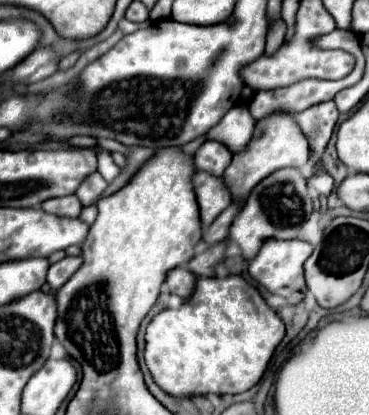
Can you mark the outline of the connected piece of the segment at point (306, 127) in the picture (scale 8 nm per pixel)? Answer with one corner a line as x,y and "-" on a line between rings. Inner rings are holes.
332,100
320,102
316,106
310,106
308,110
296,114
296,124
300,126
302,134
306,136
310,144
310,158
312,162
320,162
324,148
334,132
334,126
338,122
338,108

